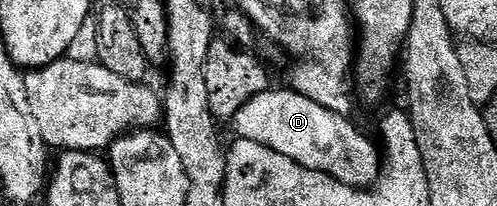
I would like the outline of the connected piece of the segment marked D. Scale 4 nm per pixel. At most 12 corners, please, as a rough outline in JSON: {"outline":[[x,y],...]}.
{"outline":[[289,88],[230,121],[344,185],[367,189],[382,154],[354,122]]}

